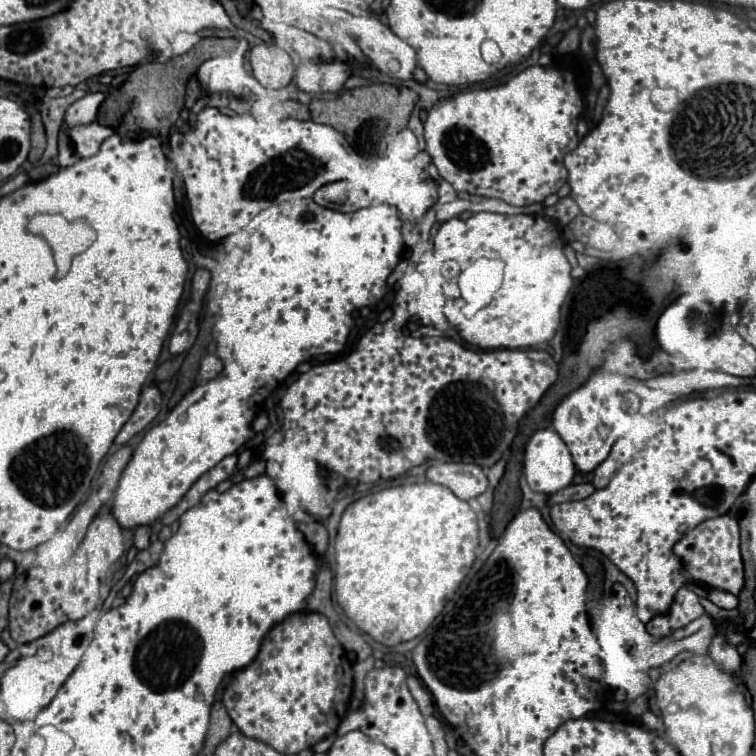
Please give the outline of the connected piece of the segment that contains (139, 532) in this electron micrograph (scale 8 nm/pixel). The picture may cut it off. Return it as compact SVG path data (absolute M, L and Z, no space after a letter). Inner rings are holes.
M139 526L137 530L135 530L135 548L137 550L145 550L145 548L149 548L149 534L151 534L151 530L147 528L147 526Z

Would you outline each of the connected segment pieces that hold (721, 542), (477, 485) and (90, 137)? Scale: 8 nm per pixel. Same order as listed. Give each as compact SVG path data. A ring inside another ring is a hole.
M723 514L719 518L701 522L675 544L673 552L683 562L685 572L695 584L713 590L725 590L735 596L743 590L745 578L743 578L743 560L739 552L739 524L733 516Z
M439 462L429 466L425 474L431 482L447 486L457 498L471 500L487 490L487 476L477 464L447 464Z
M93 122L89 126L77 126L77 128L67 130L69 142L73 144L73 150L75 150L77 158L89 158L89 156L97 154L101 142L111 134L113 132L109 128L99 126L97 122Z

